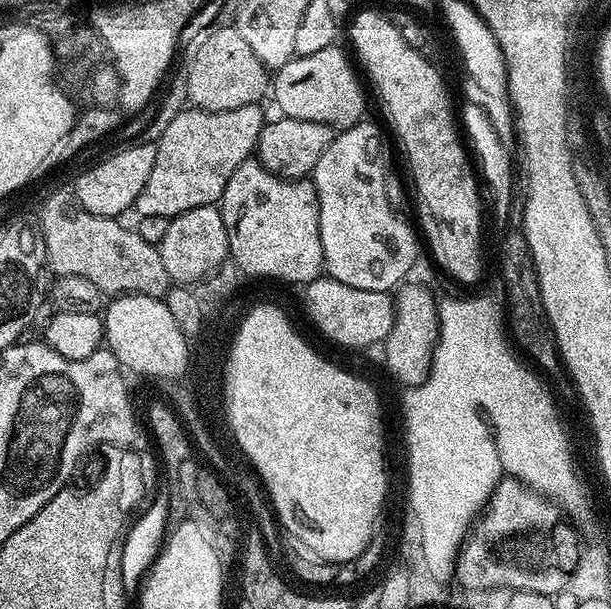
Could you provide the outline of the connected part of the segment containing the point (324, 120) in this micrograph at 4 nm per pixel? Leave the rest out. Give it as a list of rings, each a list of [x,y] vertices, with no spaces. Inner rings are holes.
[[[333,44],[310,56],[291,58],[282,69],[275,71],[271,79],[270,94],[280,105],[279,113],[285,118],[314,120],[337,131],[348,130],[361,121],[364,114],[364,94],[360,82],[352,71],[353,63]],[[352,65],[352,66],[351,66]]]

